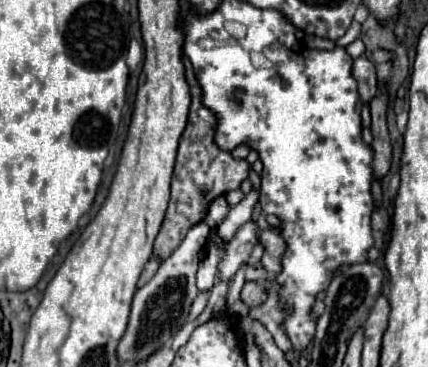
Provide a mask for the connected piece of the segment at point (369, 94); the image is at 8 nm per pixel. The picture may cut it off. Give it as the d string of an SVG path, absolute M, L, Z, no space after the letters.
M359 56L353 62L353 76L359 82L359 94L363 102L369 102L375 98L379 86L377 86L377 76L375 76L375 66L367 56Z

